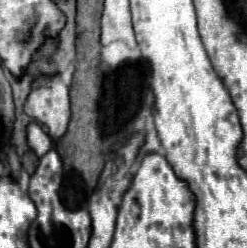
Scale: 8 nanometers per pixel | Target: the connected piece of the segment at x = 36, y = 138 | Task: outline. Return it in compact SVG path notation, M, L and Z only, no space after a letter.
M31 124L29 126L27 140L29 140L29 146L35 150L37 156L43 156L43 154L47 154L53 148L53 140L41 130L39 124Z

